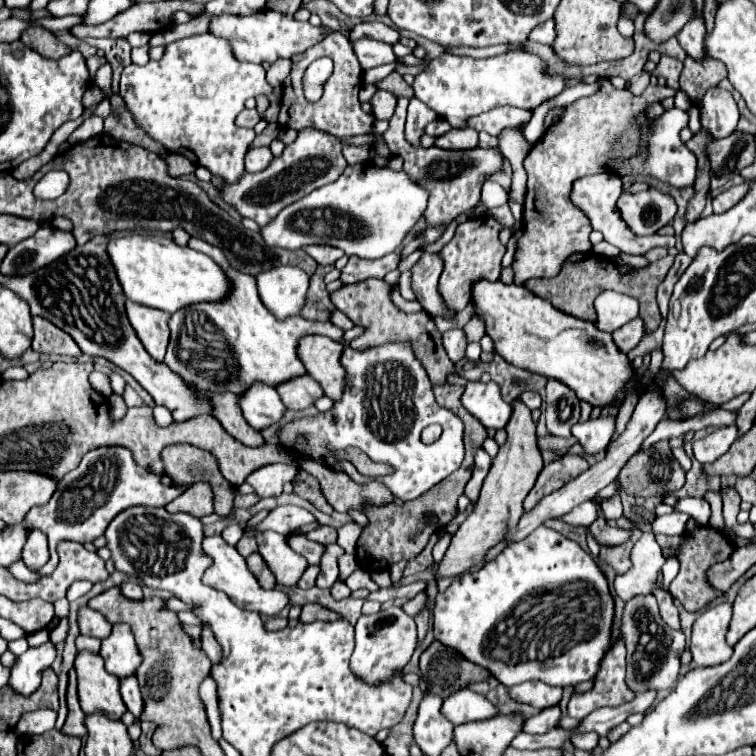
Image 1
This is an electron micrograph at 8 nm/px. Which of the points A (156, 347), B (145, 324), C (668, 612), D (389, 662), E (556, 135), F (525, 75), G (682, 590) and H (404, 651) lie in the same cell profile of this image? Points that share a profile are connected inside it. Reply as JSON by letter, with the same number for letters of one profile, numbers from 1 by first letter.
{"A":1,"B":1,"C":2,"D":3,"E":4,"F":5,"G":6,"H":3}

